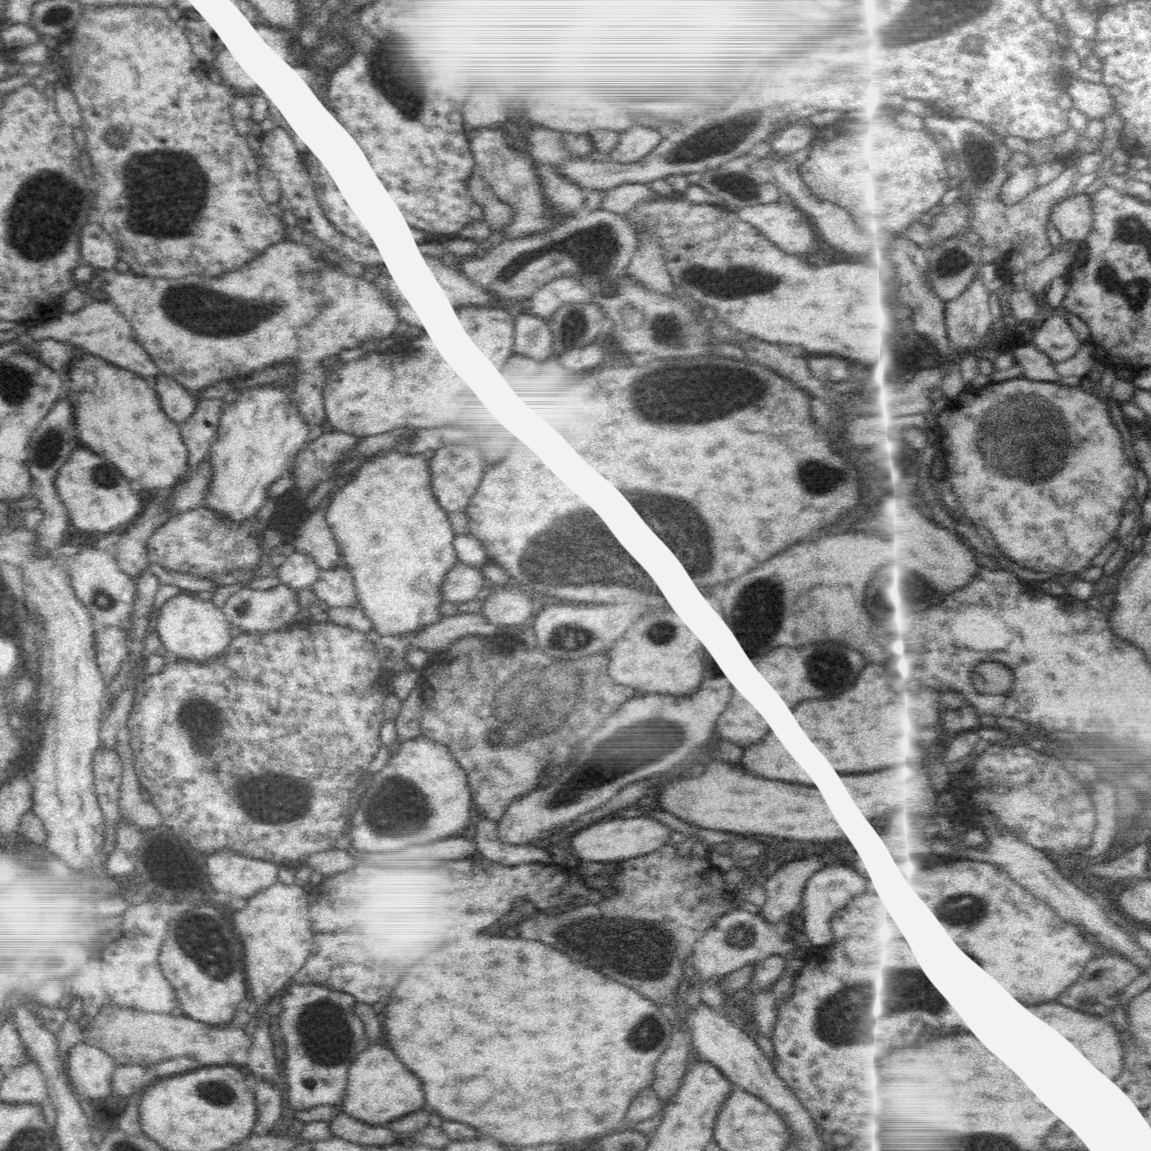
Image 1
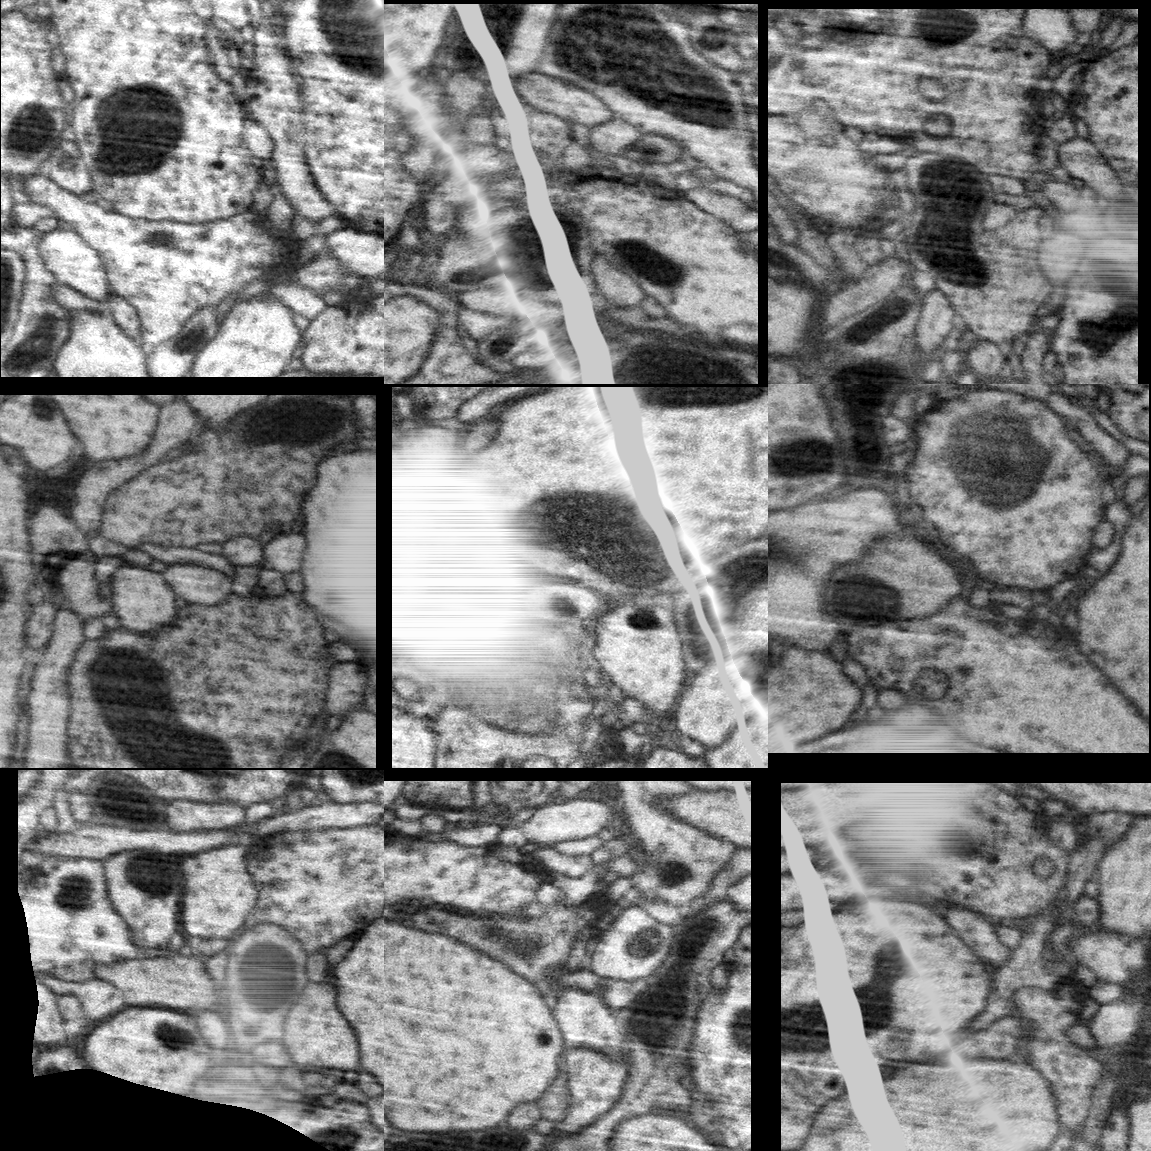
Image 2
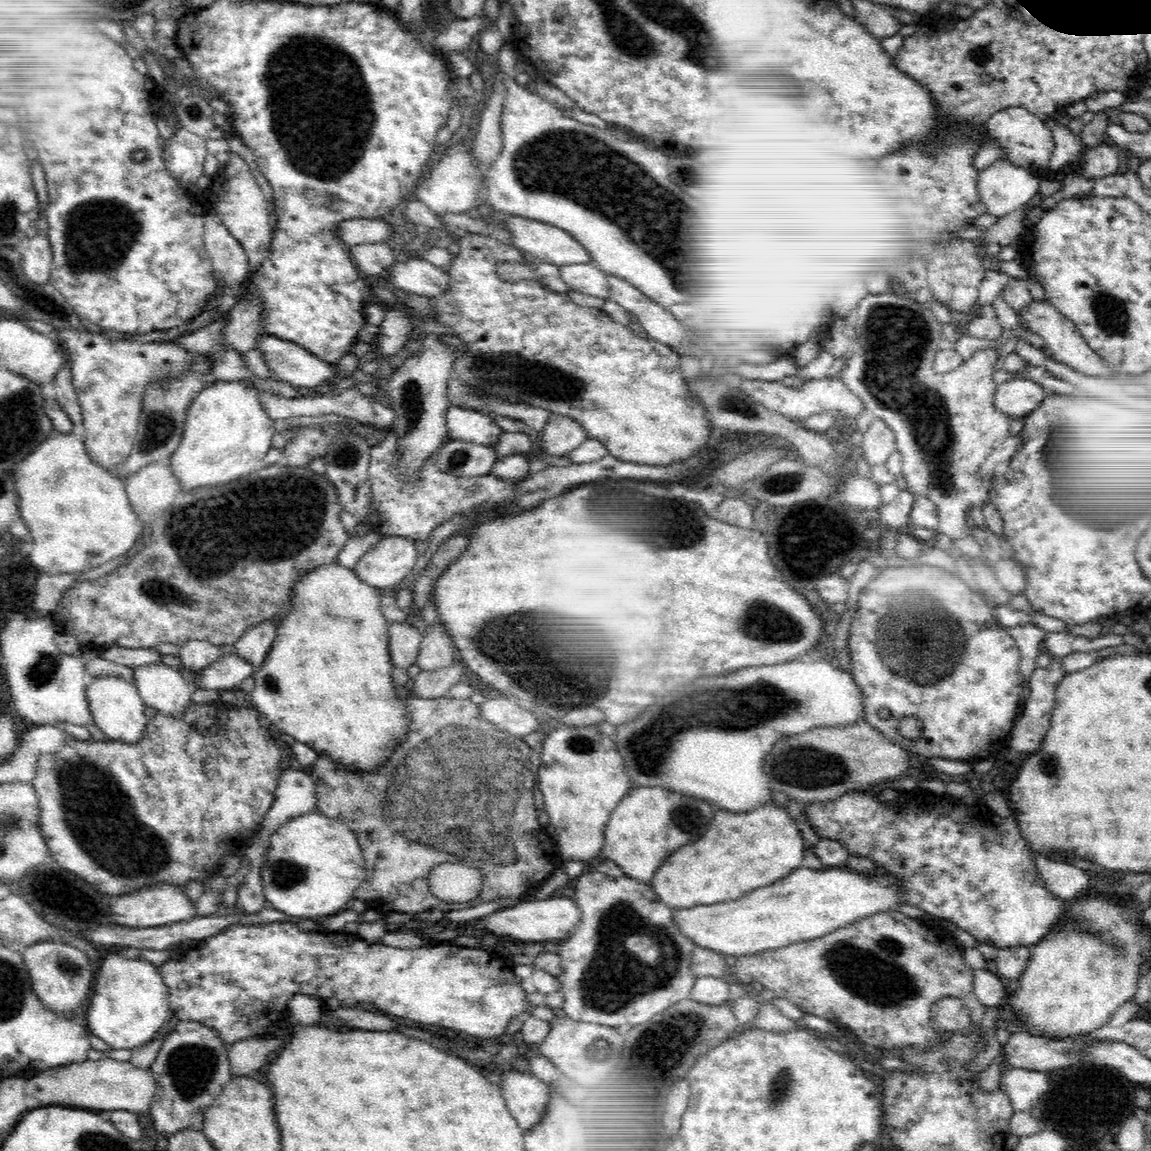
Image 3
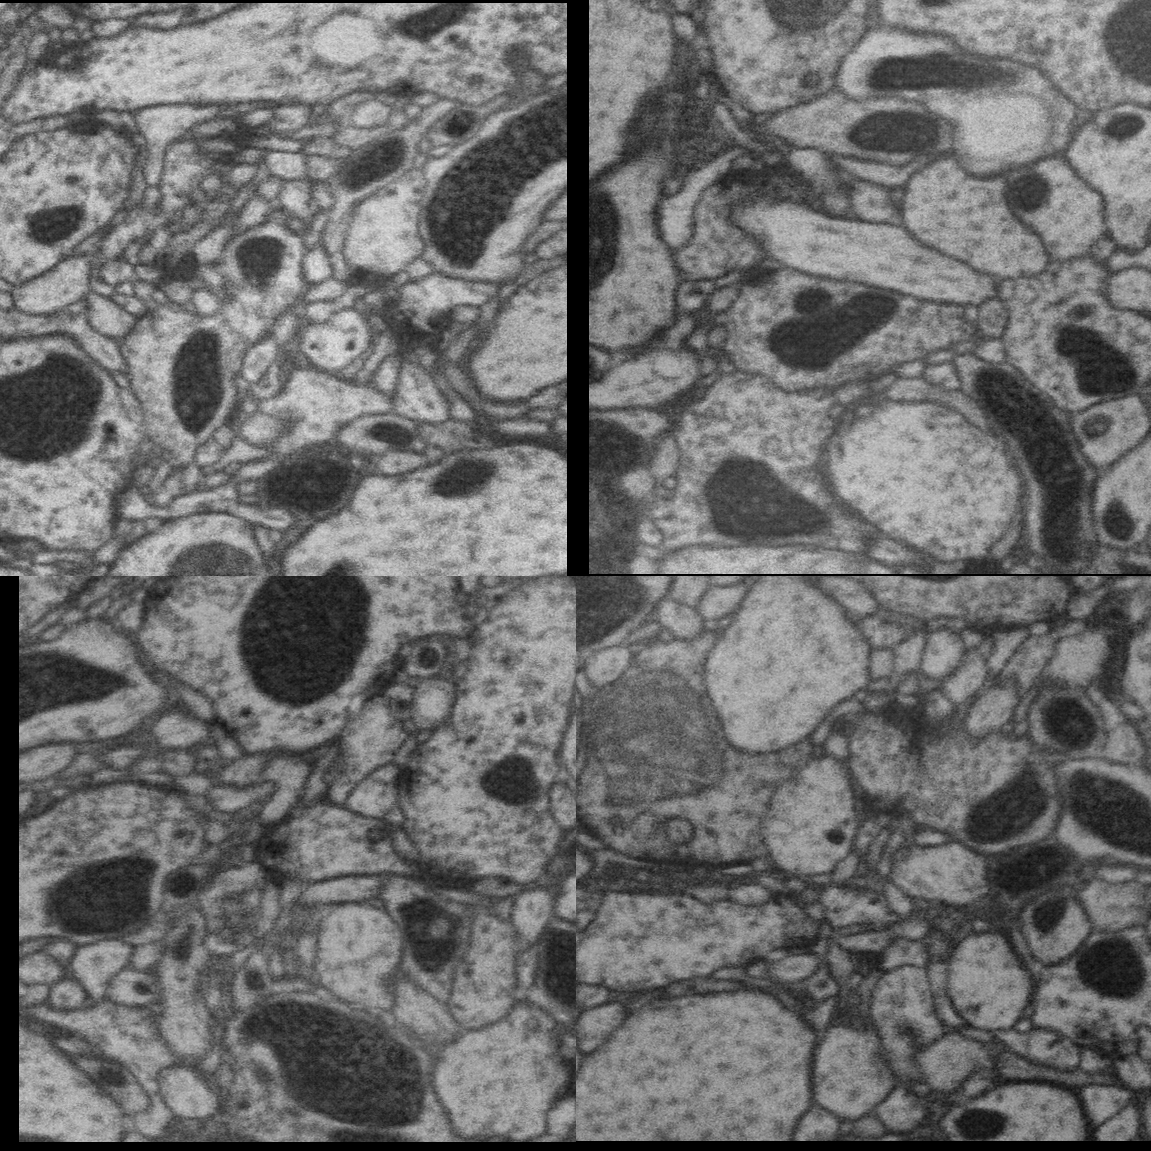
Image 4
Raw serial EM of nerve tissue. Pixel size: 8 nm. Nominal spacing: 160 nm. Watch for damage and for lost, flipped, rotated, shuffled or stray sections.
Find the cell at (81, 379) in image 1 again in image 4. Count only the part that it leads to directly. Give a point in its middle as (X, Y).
(495, 1083)

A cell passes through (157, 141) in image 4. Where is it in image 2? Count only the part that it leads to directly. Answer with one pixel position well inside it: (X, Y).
(1045, 26)

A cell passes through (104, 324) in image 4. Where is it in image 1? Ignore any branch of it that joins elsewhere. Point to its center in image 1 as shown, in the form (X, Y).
(1073, 218)

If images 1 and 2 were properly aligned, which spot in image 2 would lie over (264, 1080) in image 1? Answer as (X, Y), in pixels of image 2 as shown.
(197, 1024)

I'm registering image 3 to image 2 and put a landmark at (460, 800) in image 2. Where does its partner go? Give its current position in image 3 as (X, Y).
(404, 901)

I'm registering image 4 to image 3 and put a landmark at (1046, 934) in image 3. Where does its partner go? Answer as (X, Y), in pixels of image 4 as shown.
(666, 277)

